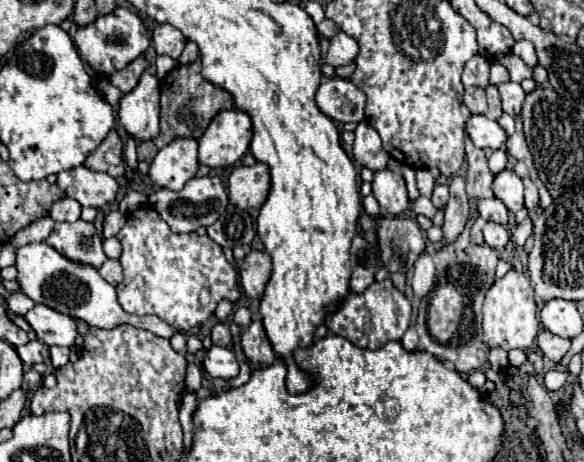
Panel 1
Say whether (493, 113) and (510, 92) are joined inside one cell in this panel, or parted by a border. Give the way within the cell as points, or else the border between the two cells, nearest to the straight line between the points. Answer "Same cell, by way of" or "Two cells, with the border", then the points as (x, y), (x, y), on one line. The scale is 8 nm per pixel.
Two cells, with the border (497, 87), (498, 91), (500, 92), (501, 106), (503, 112)

